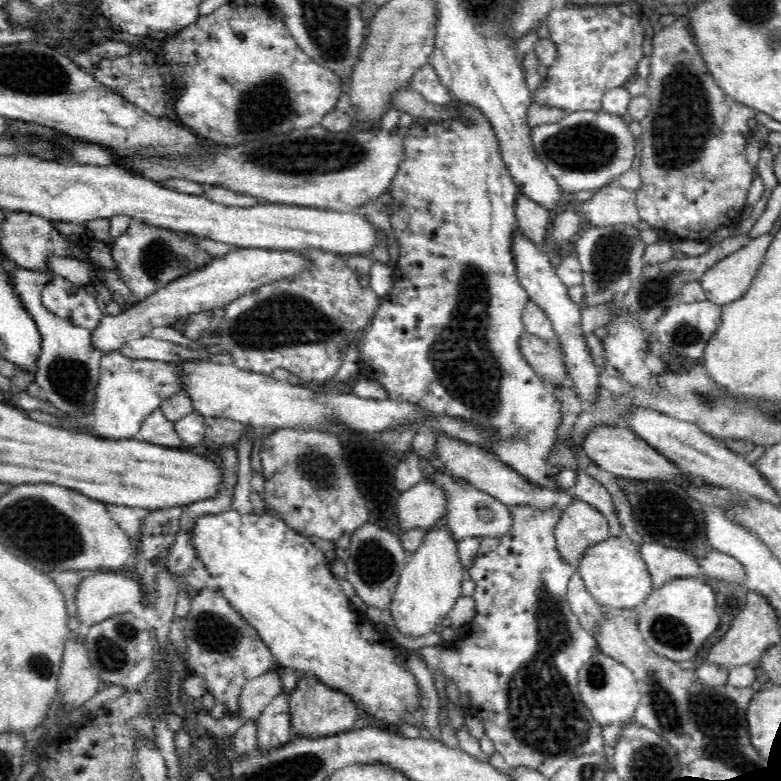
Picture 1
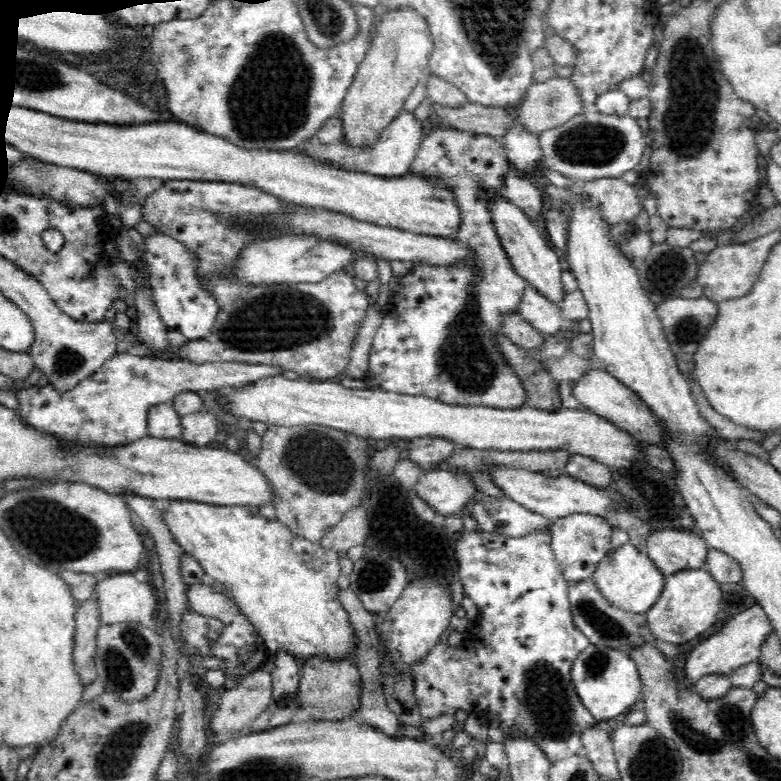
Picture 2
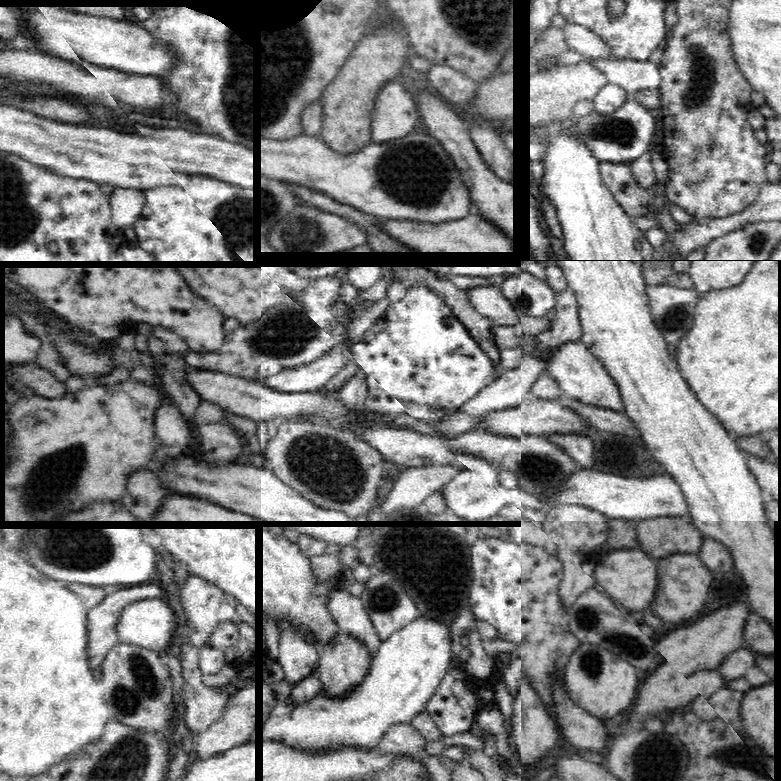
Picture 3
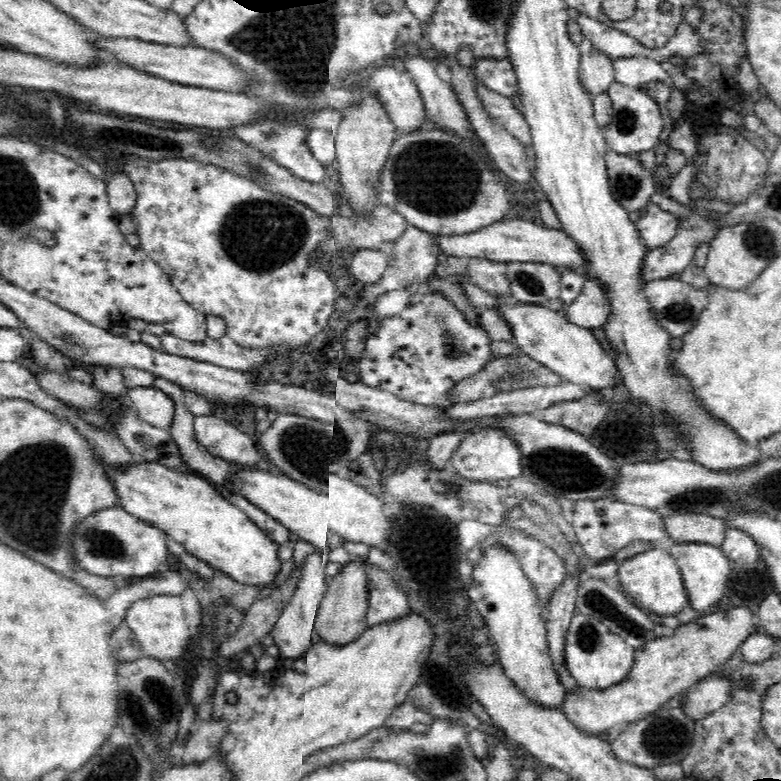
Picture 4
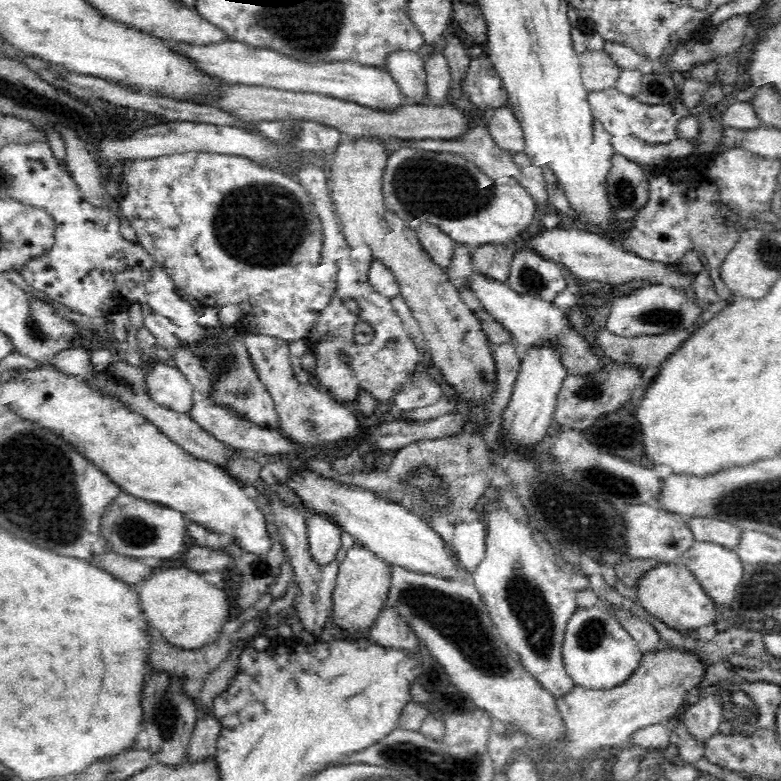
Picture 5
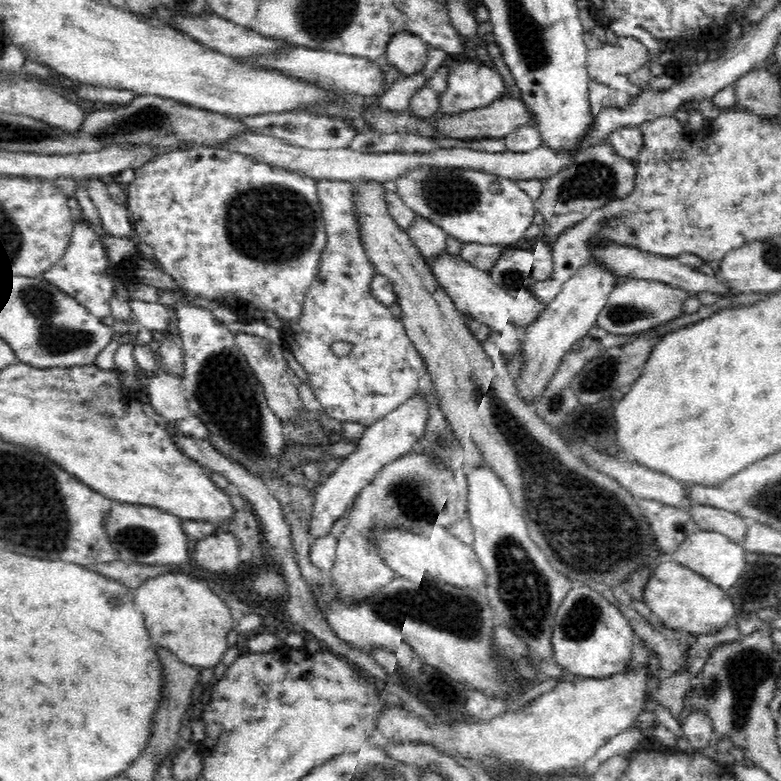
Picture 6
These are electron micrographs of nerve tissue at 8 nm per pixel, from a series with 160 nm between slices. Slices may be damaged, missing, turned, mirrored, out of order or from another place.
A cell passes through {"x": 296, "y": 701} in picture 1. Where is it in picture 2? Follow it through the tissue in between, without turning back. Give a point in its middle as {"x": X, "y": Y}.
{"x": 327, "y": 690}

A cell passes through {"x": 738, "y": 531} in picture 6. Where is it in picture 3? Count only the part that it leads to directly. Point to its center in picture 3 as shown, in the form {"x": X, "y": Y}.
{"x": 659, "y": 537}

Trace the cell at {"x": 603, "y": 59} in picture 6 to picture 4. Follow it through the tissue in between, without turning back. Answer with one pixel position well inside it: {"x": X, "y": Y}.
{"x": 595, "y": 74}

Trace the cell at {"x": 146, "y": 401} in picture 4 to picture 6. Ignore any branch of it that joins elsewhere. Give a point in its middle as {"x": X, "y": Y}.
{"x": 167, "y": 395}

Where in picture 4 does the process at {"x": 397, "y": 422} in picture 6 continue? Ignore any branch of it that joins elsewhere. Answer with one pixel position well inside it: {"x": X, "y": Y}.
{"x": 299, "y": 622}

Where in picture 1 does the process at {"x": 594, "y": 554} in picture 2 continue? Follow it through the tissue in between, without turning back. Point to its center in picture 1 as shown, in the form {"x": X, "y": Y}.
{"x": 581, "y": 524}

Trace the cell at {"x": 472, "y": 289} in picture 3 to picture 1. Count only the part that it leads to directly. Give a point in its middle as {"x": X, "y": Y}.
{"x": 548, "y": 364}

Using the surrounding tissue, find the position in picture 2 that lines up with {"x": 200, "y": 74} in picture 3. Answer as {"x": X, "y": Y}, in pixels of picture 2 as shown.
{"x": 215, "y": 75}

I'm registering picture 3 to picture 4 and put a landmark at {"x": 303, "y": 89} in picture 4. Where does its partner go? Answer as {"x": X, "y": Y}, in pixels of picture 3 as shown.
{"x": 287, "y": 62}

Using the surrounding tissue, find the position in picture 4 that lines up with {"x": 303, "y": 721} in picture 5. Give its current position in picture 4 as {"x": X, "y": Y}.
{"x": 295, "y": 735}

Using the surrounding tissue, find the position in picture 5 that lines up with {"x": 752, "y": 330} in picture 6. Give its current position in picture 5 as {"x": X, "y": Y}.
{"x": 757, "y": 334}

